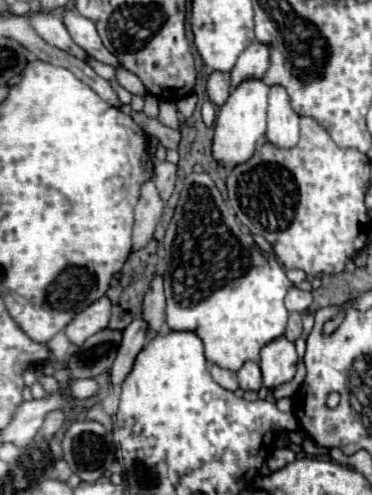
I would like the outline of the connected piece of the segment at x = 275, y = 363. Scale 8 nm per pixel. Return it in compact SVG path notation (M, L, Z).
M284 335L266 343L260 351L260 369L264 385L268 389L274 389L282 383L292 381L292 377L296 375L296 363L298 363L296 347Z

